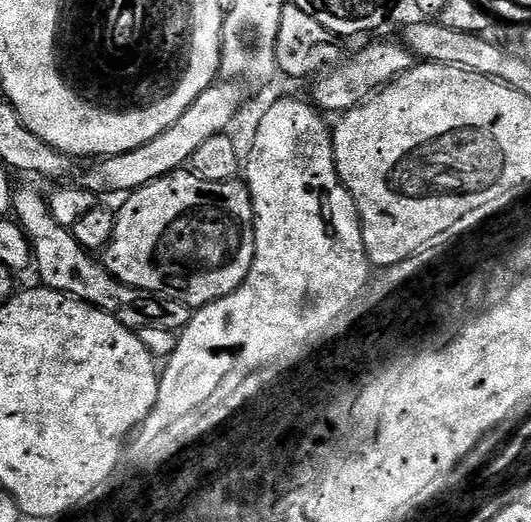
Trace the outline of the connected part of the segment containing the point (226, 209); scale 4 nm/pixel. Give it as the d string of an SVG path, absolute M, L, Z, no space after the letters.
M180 168L171 174L166 174L149 184L145 184L140 190L128 193L125 201L127 203L123 207L118 207L115 216L115 231L111 237L111 243L101 254L103 266L109 269L117 280L123 281L133 288L145 289L146 292L161 293L165 297L179 301L190 308L208 306L211 302L216 302L218 298L224 298L229 292L236 290L245 280L255 255L255 213L253 212L253 200L246 181L210 182L192 174L190 169Z

